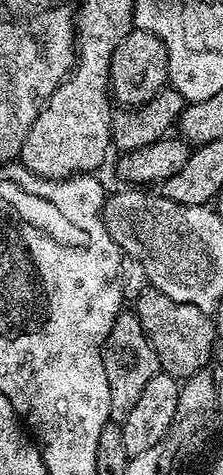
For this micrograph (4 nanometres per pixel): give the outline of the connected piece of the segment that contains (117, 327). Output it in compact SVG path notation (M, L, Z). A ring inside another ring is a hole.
M122 310L117 314L102 349L102 362L106 382L110 386L109 421L122 422L126 414L134 410L134 402L138 402L142 390L146 387L146 382L150 382L150 378L154 378L154 374L161 371L158 358L142 330L135 311Z

